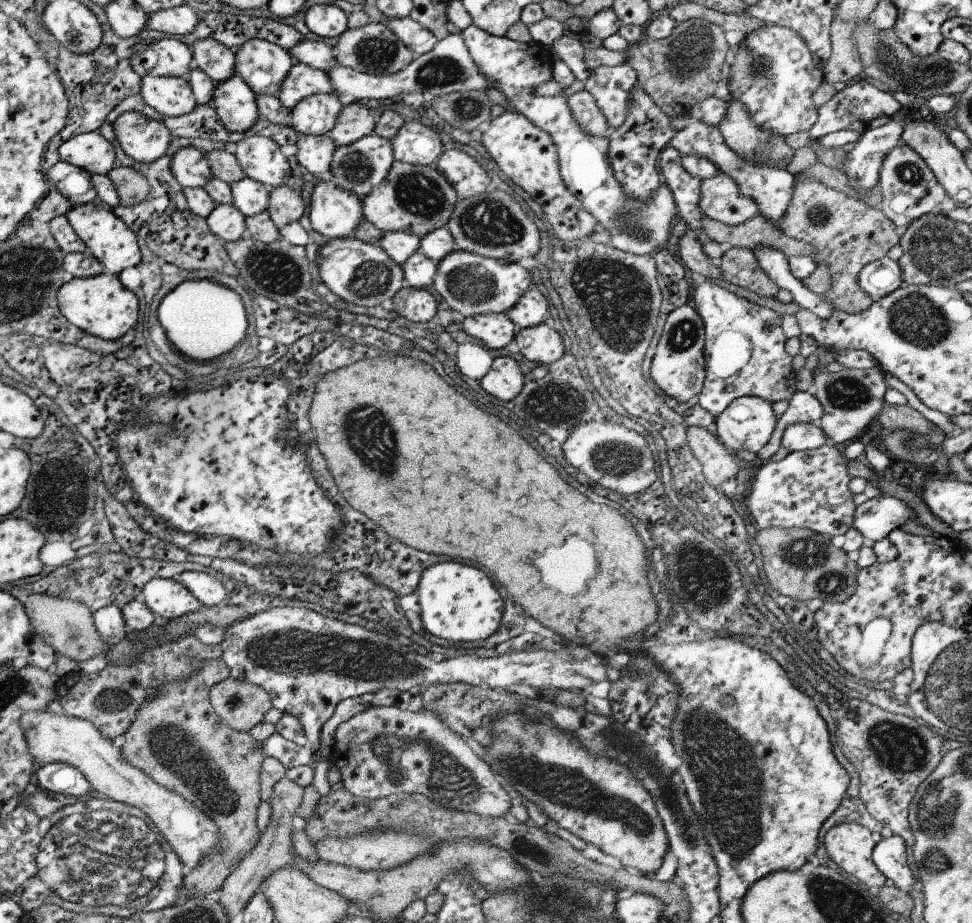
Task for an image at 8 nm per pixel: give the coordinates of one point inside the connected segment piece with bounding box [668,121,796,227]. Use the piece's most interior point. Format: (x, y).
(771, 188)

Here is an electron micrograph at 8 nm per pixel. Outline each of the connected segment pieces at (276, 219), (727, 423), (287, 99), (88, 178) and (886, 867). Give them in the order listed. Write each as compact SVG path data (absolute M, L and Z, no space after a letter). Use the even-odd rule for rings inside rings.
M287 185L272 188L268 202L266 211L278 229L305 215L301 193Z
M738 397L715 418L715 423L716 436L729 451L737 453L738 450L748 450L757 454L773 437L777 416L774 414L773 405L760 397Z
M298 63L291 68L277 97L282 106L290 111L303 98L318 93L334 93L328 75L320 69L313 69L307 64Z
M64 161L49 168L48 178L58 194L65 196L72 207L92 203L97 192L92 182L92 174L86 169Z
M890 836L876 843L872 851L872 860L887 880L891 880L900 890L908 892L914 886L916 878L908 866L906 846L900 836Z

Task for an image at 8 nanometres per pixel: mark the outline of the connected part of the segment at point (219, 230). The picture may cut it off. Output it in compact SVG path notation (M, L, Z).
M232 203L216 205L205 219L211 231L226 243L248 236L246 217Z

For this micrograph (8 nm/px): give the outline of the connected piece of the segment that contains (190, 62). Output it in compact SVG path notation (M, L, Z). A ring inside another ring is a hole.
M158 38L152 41L151 45L147 45L142 40L142 42L138 42L132 46L132 53L136 54L145 51L149 47L158 56L156 66L151 70L146 70L142 66L142 62L140 62L140 58L136 60L136 56L134 56L132 68L138 76L143 77L148 73L152 73L154 76L185 77L185 74L194 67L193 52L190 46L176 38Z

